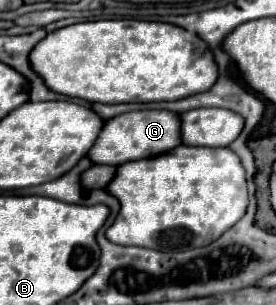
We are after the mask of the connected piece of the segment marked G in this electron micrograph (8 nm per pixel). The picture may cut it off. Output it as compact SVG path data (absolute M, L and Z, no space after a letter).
M138 110L114 116L104 122L96 142L88 150L88 158L94 164L120 166L130 160L150 158L156 154L164 154L180 144L180 118L168 110Z

